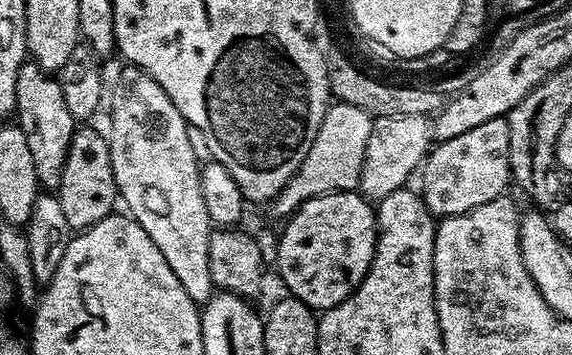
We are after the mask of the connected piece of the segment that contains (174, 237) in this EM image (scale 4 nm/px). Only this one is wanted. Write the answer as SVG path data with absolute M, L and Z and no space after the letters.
M128 64L122 67L107 102L107 137L117 193L120 201L125 201L124 209L163 252L163 260L171 264L187 295L204 304L215 292L207 260L211 223L203 205L202 163L197 162L197 150L189 139L191 127L179 108L171 104L171 96L147 72Z

